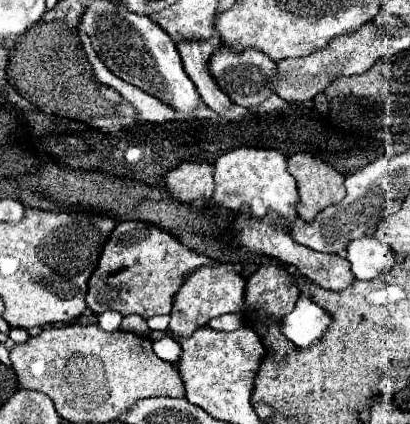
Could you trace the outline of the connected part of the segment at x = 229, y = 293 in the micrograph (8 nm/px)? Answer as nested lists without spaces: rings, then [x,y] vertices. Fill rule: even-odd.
[[[218,262],[216,267],[200,267],[198,271],[190,273],[184,279],[184,285],[176,293],[176,303],[170,313],[170,327],[168,331],[152,331],[152,339],[162,339],[166,335],[172,335],[174,339],[186,339],[190,337],[198,327],[208,325],[212,317],[224,315],[224,313],[244,313],[246,303],[246,281],[234,273],[232,263]]]

